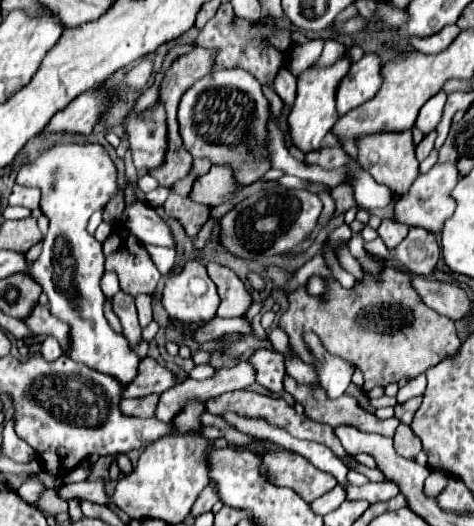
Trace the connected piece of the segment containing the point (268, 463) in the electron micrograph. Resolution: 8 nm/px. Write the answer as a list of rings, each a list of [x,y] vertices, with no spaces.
[[[270,448],[262,454],[262,464],[274,484],[292,488],[306,502],[320,498],[338,484],[332,474],[314,468],[304,456],[290,450]]]

